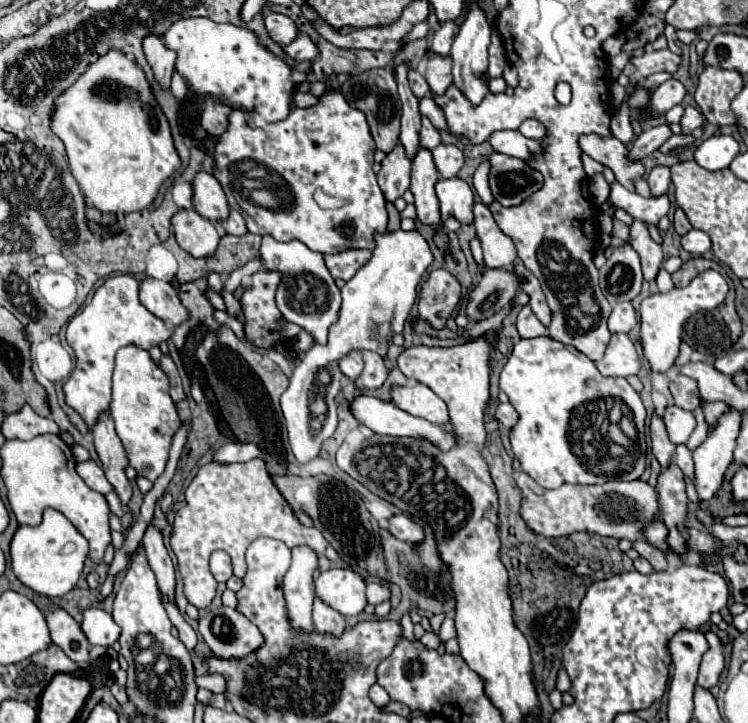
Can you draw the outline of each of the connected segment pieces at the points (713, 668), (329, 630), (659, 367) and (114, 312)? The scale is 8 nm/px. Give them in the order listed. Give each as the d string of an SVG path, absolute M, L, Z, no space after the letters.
M706 632L706 640L710 644L708 652L704 654L702 658L702 664L700 664L700 672L698 672L698 686L710 690L718 684L720 680L720 674L724 670L724 656L722 656L722 644L718 640L716 634L712 632Z
M314 600L314 626L320 634L340 636L348 628L348 622L338 612L332 612L332 608L326 604L320 604L320 600Z
M706 270L700 276L696 276L686 288L674 288L666 294L652 294L642 300L640 314L642 314L642 334L640 342L644 348L644 356L650 364L650 370L654 372L668 372L674 360L678 358L678 350L682 344L682 330L684 322L700 312L700 310L712 310L724 302L728 294L728 284L722 274L716 270Z
M118 274L108 278L92 296L92 302L78 312L66 328L66 340L76 356L76 368L64 382L64 398L70 408L74 408L86 422L88 430L98 422L100 414L110 408L110 378L114 368L114 354L122 346L138 346L150 350L172 338L172 330L156 320L138 300L140 282L130 274Z

